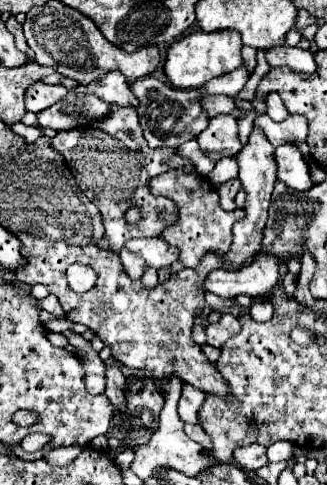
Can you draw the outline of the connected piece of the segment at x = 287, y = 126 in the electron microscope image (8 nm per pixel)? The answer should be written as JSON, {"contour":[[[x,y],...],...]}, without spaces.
{"contour":[[[263,114],[263,116],[257,116],[255,122],[253,122],[253,126],[259,128],[275,148],[281,146],[281,144],[289,144],[289,142],[295,142],[295,140],[307,138],[309,130],[305,126],[305,120],[297,118],[295,124],[297,126],[293,126],[293,114],[283,122],[273,122],[267,114]]]}

